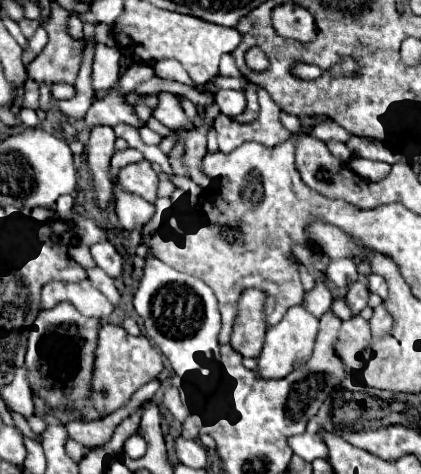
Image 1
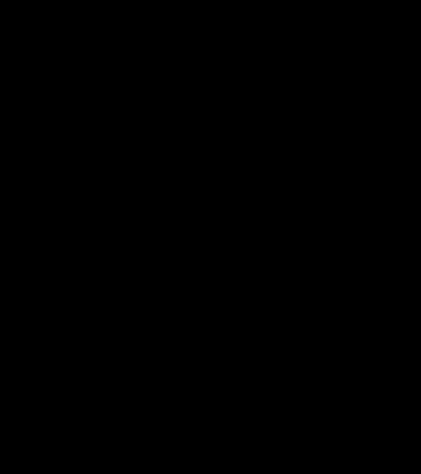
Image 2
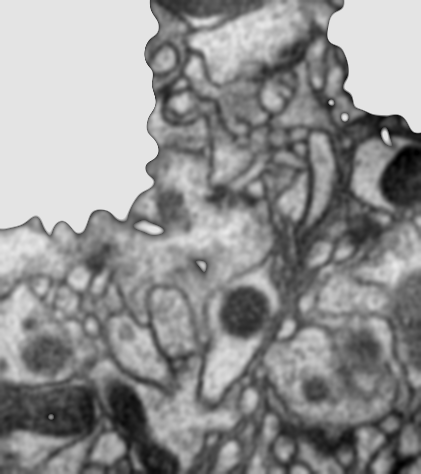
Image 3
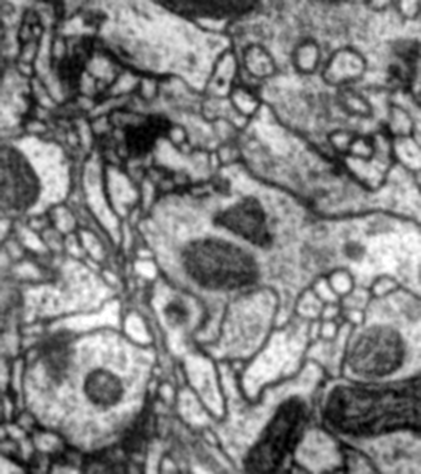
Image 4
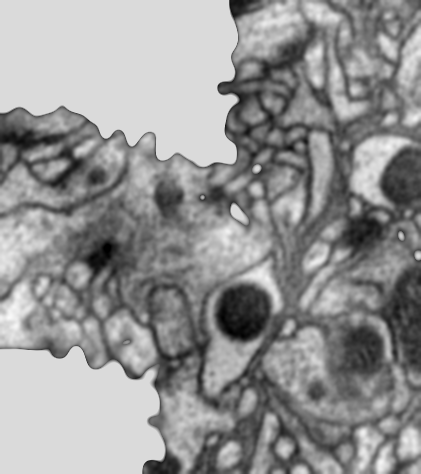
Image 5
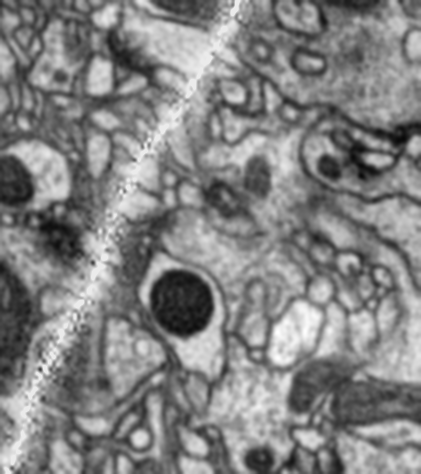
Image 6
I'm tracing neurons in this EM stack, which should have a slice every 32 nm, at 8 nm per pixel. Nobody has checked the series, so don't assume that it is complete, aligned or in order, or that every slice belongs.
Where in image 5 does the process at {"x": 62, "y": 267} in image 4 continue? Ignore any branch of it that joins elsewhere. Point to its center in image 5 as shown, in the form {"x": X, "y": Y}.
{"x": 338, "y": 296}

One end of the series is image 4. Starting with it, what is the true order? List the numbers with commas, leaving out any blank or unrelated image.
4, 3, 5, 1, 6

